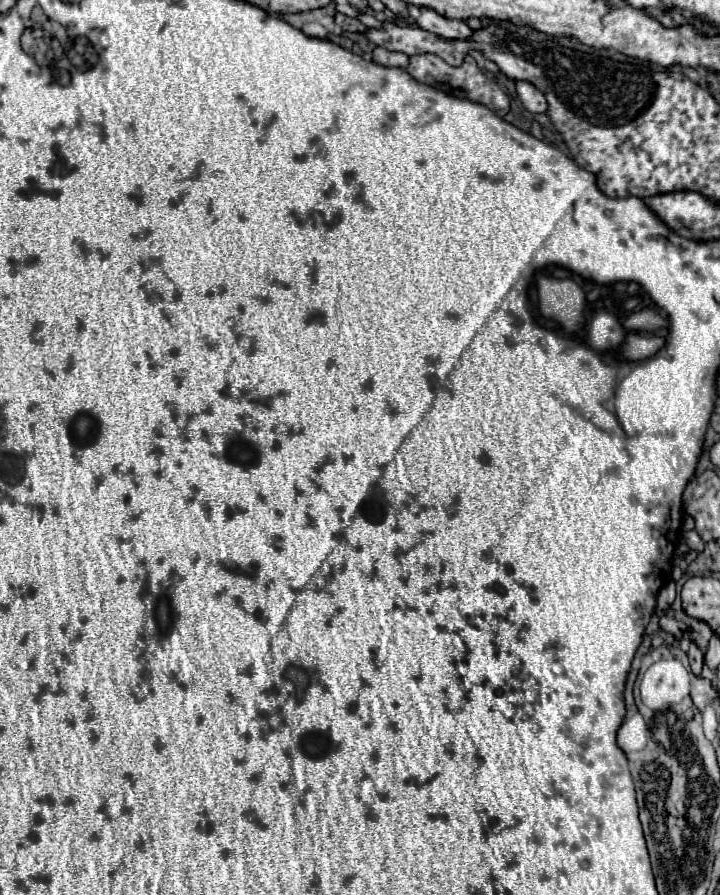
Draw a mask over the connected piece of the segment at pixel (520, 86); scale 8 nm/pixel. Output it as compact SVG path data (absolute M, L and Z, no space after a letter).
M516 82L516 92L518 92L518 98L522 100L522 104L528 112L544 114L548 110L546 96L536 86L532 86L530 82Z

